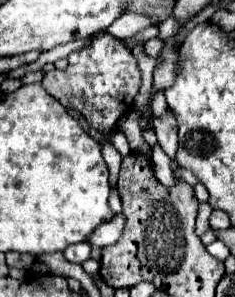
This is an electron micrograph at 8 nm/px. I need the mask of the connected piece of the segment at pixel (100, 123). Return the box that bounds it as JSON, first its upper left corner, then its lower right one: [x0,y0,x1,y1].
[43,31,141,129]

